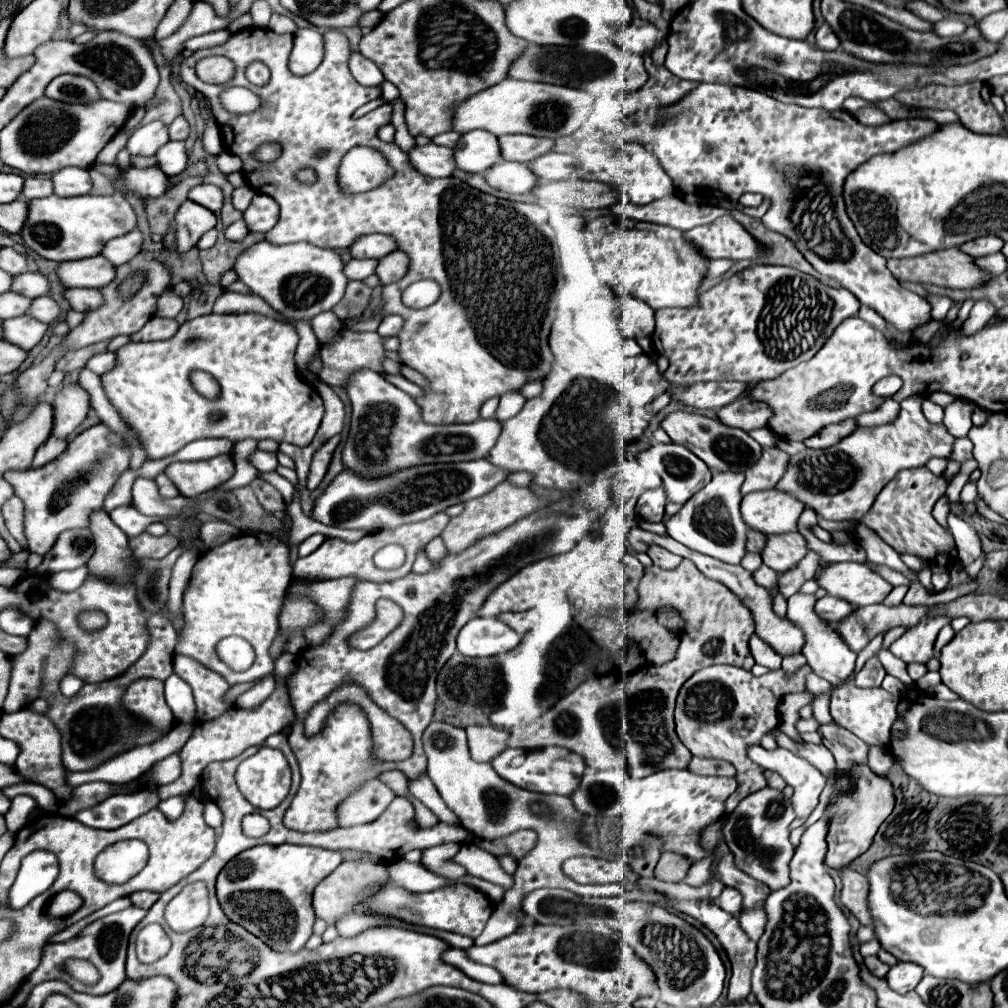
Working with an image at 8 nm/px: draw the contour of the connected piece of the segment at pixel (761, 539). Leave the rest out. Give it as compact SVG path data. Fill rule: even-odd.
M749 530L747 532L747 550L749 552L761 552L763 546L765 546L765 534Z

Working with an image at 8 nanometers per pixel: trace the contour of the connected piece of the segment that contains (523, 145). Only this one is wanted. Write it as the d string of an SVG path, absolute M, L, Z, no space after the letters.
M507 134L499 138L499 144L501 144L501 156L505 160L531 162L537 156L551 152L555 140L545 140L529 134Z

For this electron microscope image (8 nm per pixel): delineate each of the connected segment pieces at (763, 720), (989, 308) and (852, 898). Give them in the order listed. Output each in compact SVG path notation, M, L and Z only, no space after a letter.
M707 666L697 670L679 690L675 724L677 736L691 750L693 756L701 758L719 758L727 760L737 768L739 788L725 801L726 813L731 813L741 796L757 792L767 786L763 776L765 768L749 760L747 748L759 744L759 740L777 726L777 704L789 692L805 690L805 678L811 672L809 666L803 666L793 676L787 676L781 668L771 670L765 676L753 676L747 670L735 666Z
M987 298L977 300L975 306L973 306L973 310L971 310L971 314L969 314L969 318L963 322L963 332L965 334L973 334L973 332L981 330L995 312L997 312L995 306Z
M851 868L841 870L843 876L843 892L841 892L841 904L847 906L863 926L873 926L873 916L869 912L867 904L867 892L869 892L869 882L865 874L859 874Z

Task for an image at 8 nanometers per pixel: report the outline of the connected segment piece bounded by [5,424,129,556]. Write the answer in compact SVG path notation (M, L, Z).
M95 424L77 434L65 452L41 468L21 472L5 472L5 480L15 488L15 494L25 502L25 536L29 552L47 554L57 536L69 528L83 528L89 516L99 510L101 496L105 498L115 480L129 468L129 448L105 424Z

